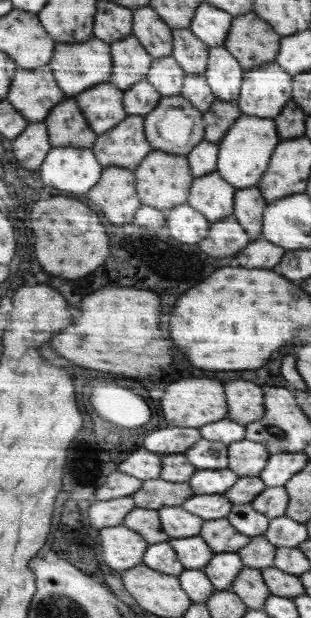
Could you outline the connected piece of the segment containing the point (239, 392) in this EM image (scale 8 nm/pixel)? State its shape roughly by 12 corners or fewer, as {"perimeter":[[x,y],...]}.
{"perimeter":[[226,383],[228,419],[245,426],[265,417],[258,385]]}

